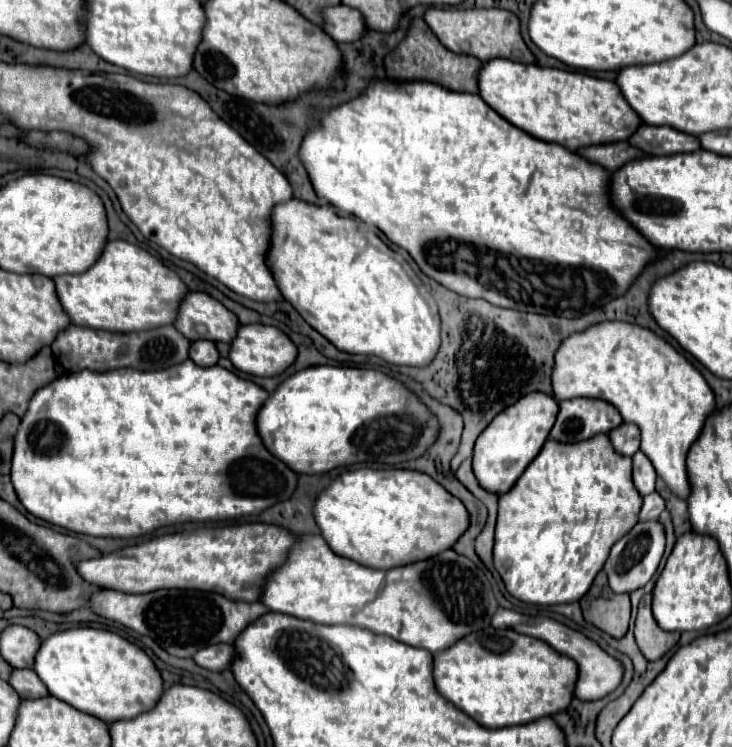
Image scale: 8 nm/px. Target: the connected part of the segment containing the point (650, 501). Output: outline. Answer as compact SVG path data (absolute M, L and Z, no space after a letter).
M650 493L644 497L644 507L640 511L640 519L654 519L664 511L664 499L660 497L660 493Z

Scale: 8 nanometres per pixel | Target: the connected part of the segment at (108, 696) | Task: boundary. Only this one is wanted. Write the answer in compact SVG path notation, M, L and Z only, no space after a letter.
M92 627L60 631L42 641L34 671L44 681L50 695L108 725L150 711L164 693L160 671L140 647L112 631Z

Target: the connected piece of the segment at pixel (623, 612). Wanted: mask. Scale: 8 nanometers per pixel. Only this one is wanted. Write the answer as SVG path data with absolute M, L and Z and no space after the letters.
M604 571L596 575L590 591L580 599L580 607L586 621L594 623L612 637L622 637L628 631L630 595L614 593L608 587Z

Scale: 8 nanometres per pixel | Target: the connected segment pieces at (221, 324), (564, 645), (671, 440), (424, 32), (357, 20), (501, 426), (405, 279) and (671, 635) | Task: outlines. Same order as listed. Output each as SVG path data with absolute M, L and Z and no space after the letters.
M188 293L182 301L174 327L190 341L208 339L214 343L232 343L236 337L234 327L238 329L240 323L238 317L214 297L206 293Z
M498 609L494 619L492 619L492 625L502 629L502 627L510 627L518 633L526 633L530 637L538 637L542 641L546 641L550 647L554 647L558 653L564 653L568 655L570 659L574 659L578 663L578 669L580 669L580 675L578 675L578 683L576 683L576 697L578 699L586 699L586 701L594 701L594 699L600 699L600 697L606 697L608 693L612 693L620 683L622 683L622 677L624 677L624 667L618 659L614 659L612 655L608 655L596 641L588 639L586 635L582 635L580 631L576 629L570 629L550 617L528 617L528 615L522 615L522 613L516 613L516 611L508 611L508 609Z
M604 321L568 335L554 353L552 393L558 401L600 397L612 403L626 423L640 427L640 449L648 455L656 473L678 497L688 499L686 453L698 439L704 419L716 407L716 399L700 371L666 339L624 321Z
M414 19L408 37L390 55L386 55L384 65L388 77L394 81L430 81L448 91L478 93L478 71L482 67L482 61L470 55L456 55L448 51L424 19Z
M346 5L324 9L324 21L324 31L338 43L358 41L366 31L366 21L362 13Z
M528 393L514 405L498 413L490 425L480 433L474 447L474 475L480 485L488 491L506 493L530 465L530 461L540 453L548 433L556 421L558 403L546 393Z
M294 197L274 205L270 233L272 245L266 251L266 263L282 297L340 351L376 355L394 365L414 367L428 365L428 359L436 355L436 347L440 347L440 315L432 295L404 257L392 251L372 229L360 227L354 217L340 217L328 205L314 205Z
M644 595L640 599L640 607L638 607L638 617L636 617L636 627L634 627L634 635L636 635L636 643L642 651L642 655L650 661L660 659L666 651L670 651L670 647L674 647L680 639L678 631L662 631L656 623L656 619L652 617L652 609L650 609L650 595Z

